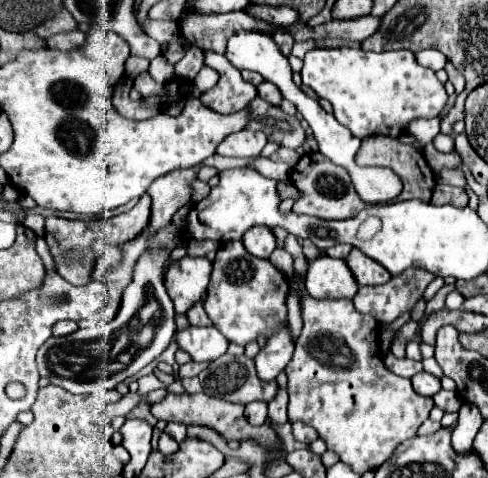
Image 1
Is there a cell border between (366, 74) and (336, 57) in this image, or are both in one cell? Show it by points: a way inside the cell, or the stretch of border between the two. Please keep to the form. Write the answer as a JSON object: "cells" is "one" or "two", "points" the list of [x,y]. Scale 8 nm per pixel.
{"cells":"one","points":[[344,65]]}

